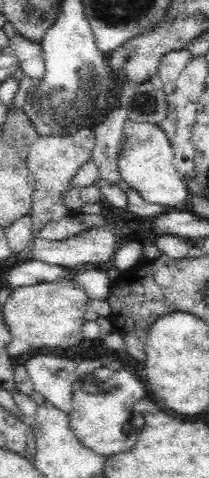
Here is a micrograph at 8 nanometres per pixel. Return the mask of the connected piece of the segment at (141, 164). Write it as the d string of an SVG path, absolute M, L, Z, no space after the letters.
M126 119L123 126L122 142L118 156L118 166L121 179L130 185L130 189L136 190L149 204L160 204L160 206L170 207L172 210L182 211L187 206L190 199L190 192L186 187L185 178L177 172L174 161L173 148L164 131L156 124L143 123Z

